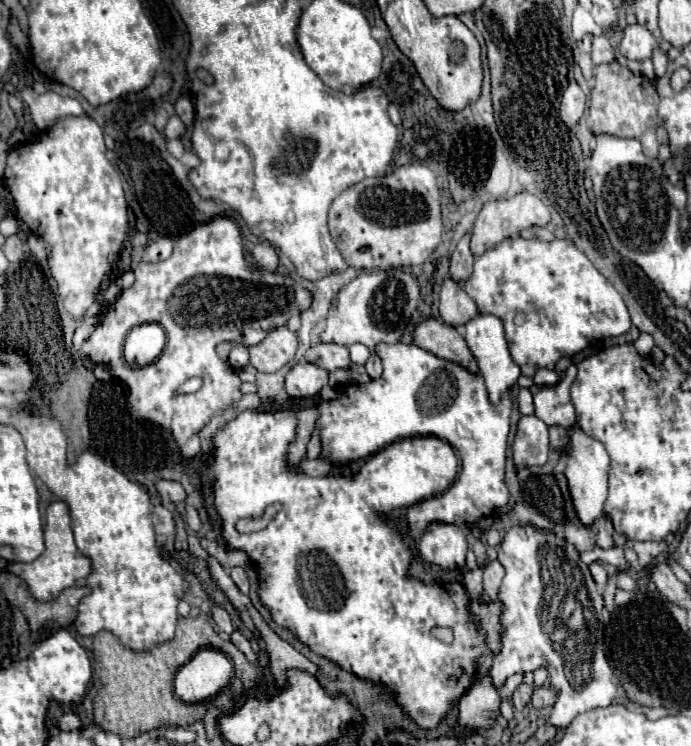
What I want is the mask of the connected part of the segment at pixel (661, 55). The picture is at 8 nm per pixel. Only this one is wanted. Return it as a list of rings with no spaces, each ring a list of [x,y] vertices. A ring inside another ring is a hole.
[[[654,48],[654,54],[652,54],[652,62],[654,62],[654,68],[656,68],[656,76],[660,78],[660,76],[664,76],[664,72],[666,72],[666,68],[668,68],[668,54],[664,52],[664,50],[660,50],[660,48]]]

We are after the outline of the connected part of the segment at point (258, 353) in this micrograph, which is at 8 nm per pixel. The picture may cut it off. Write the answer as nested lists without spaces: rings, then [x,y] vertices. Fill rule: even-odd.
[[[286,326],[274,328],[260,344],[250,346],[250,364],[258,372],[276,372],[284,368],[296,354],[296,334]]]

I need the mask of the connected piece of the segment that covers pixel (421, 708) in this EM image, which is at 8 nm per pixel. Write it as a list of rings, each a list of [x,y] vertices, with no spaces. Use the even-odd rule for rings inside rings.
[[[284,408],[284,410],[276,410],[276,412],[260,412],[260,410],[244,410],[240,412],[234,420],[230,420],[226,426],[222,426],[214,438],[212,438],[212,454],[210,458],[206,460],[208,464],[208,474],[210,474],[210,480],[214,482],[214,506],[216,506],[216,512],[218,516],[222,518],[222,536],[226,540],[226,544],[230,548],[236,548],[236,550],[242,550],[248,554],[252,566],[256,562],[256,572],[258,572],[258,580],[260,580],[260,586],[258,586],[258,598],[260,602],[268,608],[272,620],[278,624],[278,626],[284,626],[288,628],[294,636],[298,634],[298,640],[302,644],[306,644],[312,652],[336,662],[342,670],[346,672],[352,672],[356,674],[358,678],[362,680],[368,680],[368,682],[374,682],[374,684],[380,684],[384,686],[392,696],[394,700],[400,702],[402,710],[410,714],[410,718],[420,726],[420,728],[436,728],[442,718],[452,710],[452,706],[468,692],[468,688],[474,684],[476,680],[476,670],[478,670],[478,658],[488,650],[486,648],[486,634],[480,630],[478,626],[478,620],[470,614],[470,596],[464,588],[462,582],[444,582],[444,584],[424,584],[422,580],[414,578],[410,574],[410,558],[412,558],[412,552],[408,550],[408,546],[402,542],[400,534],[386,522],[380,518],[380,514],[388,514],[390,510],[394,508],[404,508],[404,506],[412,506],[428,496],[434,496],[434,494],[440,494],[444,492],[452,480],[456,478],[456,472],[458,472],[458,458],[452,450],[452,446],[448,442],[442,442],[440,438],[436,436],[414,436],[414,438],[404,438],[404,440],[398,440],[390,446],[386,446],[384,450],[372,454],[366,464],[354,474],[354,476],[322,476],[322,478],[310,478],[306,474],[300,474],[296,470],[292,470],[286,462],[286,454],[288,454],[288,446],[292,440],[296,440],[296,428],[298,428],[298,410],[296,408]],[[274,502],[280,502],[282,504],[282,510],[276,514],[276,518],[260,532],[248,532],[248,534],[240,534],[236,530],[236,522],[240,518],[260,518],[264,514],[264,510],[274,504]],[[434,626],[446,626],[454,632],[454,642],[448,646],[444,642],[440,642],[438,638],[432,636],[432,628]]]

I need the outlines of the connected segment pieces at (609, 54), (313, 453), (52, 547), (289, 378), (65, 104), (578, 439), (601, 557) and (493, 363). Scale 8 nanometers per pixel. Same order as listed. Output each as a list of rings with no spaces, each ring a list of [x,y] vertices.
[[[604,34],[594,36],[594,40],[592,40],[592,62],[604,64],[604,62],[612,62],[612,60],[614,60],[614,52],[612,52],[608,38]]]
[[[316,429],[312,434],[310,442],[308,443],[305,459],[314,459],[318,457],[319,454],[321,453],[321,450],[322,447],[319,431]]]
[[[52,502],[46,510],[46,530],[44,530],[44,542],[46,542],[46,550],[40,558],[36,558],[30,564],[10,564],[8,570],[26,578],[28,590],[32,592],[32,596],[36,600],[54,600],[64,588],[76,586],[80,582],[84,582],[84,578],[94,570],[92,568],[92,560],[84,554],[78,552],[76,544],[74,544],[74,534],[72,534],[72,526],[70,526],[70,508],[66,502]]]
[[[296,364],[286,374],[286,390],[290,398],[308,398],[328,384],[328,370],[316,364]]]
[[[26,86],[20,90],[20,96],[26,102],[30,116],[32,116],[32,122],[38,126],[40,132],[46,132],[58,120],[64,120],[70,116],[86,116],[84,108],[80,106],[80,102],[76,98],[60,96],[52,90],[38,94],[30,86]]]
[[[580,426],[572,428],[570,444],[572,448],[568,454],[568,468],[564,472],[568,480],[568,490],[572,496],[576,518],[580,520],[582,526],[592,526],[604,514],[602,508],[604,508],[604,500],[608,492],[608,452],[600,442],[588,438]]]
[[[595,547],[592,550],[580,553],[580,560],[587,565],[594,561],[602,561],[618,568],[618,570],[626,572],[629,564],[624,557],[624,550],[621,547],[612,547],[608,550]]]
[[[478,314],[474,316],[472,320],[468,320],[464,324],[464,338],[478,362],[478,368],[484,376],[484,382],[486,382],[486,388],[488,388],[488,396],[494,404],[498,404],[500,396],[516,384],[518,376],[520,376],[520,368],[514,364],[514,360],[510,358],[510,352],[508,352],[508,344],[506,344],[506,338],[504,338],[504,324],[498,316],[492,316],[492,314]]]

